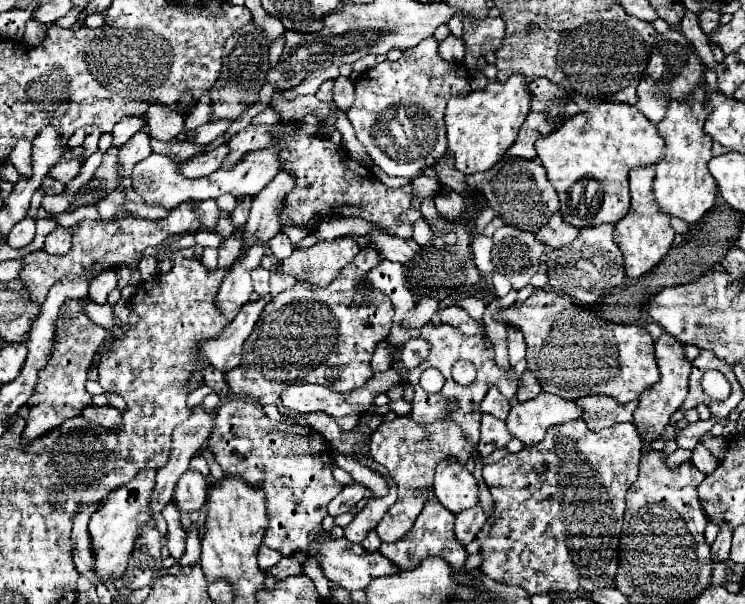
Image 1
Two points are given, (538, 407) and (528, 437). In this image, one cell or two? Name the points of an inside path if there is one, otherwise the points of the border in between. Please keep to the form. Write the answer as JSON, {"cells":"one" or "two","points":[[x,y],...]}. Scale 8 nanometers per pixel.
{"cells":"one","points":[[533,421]]}

